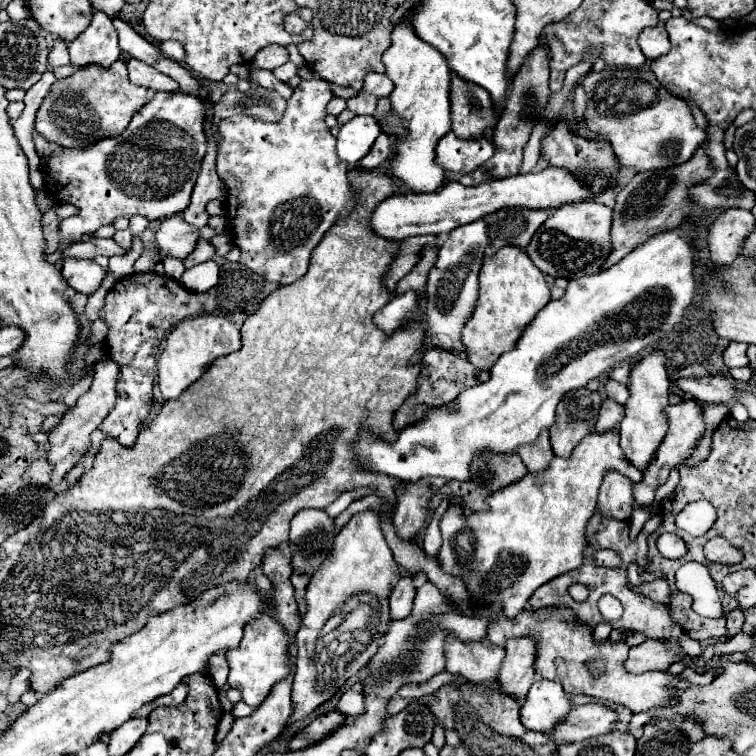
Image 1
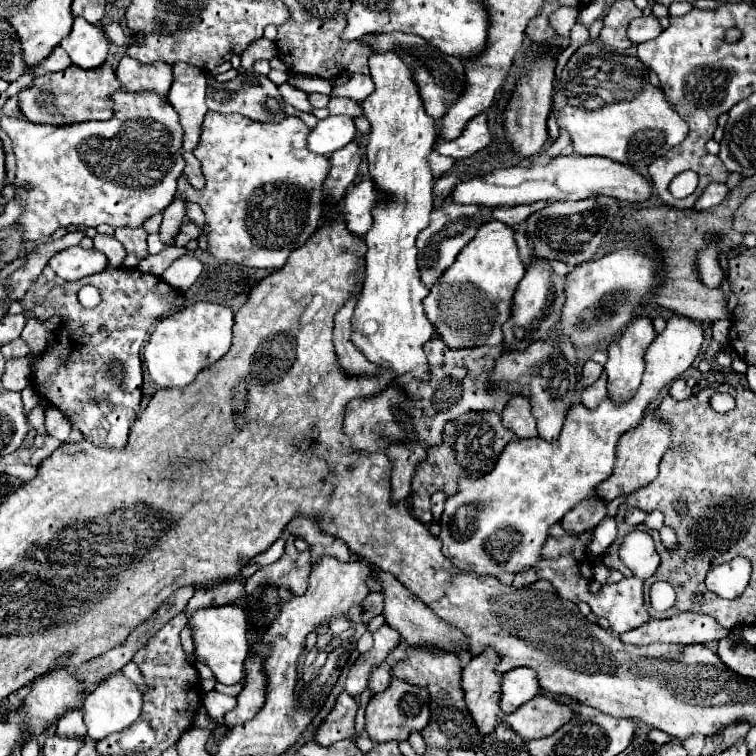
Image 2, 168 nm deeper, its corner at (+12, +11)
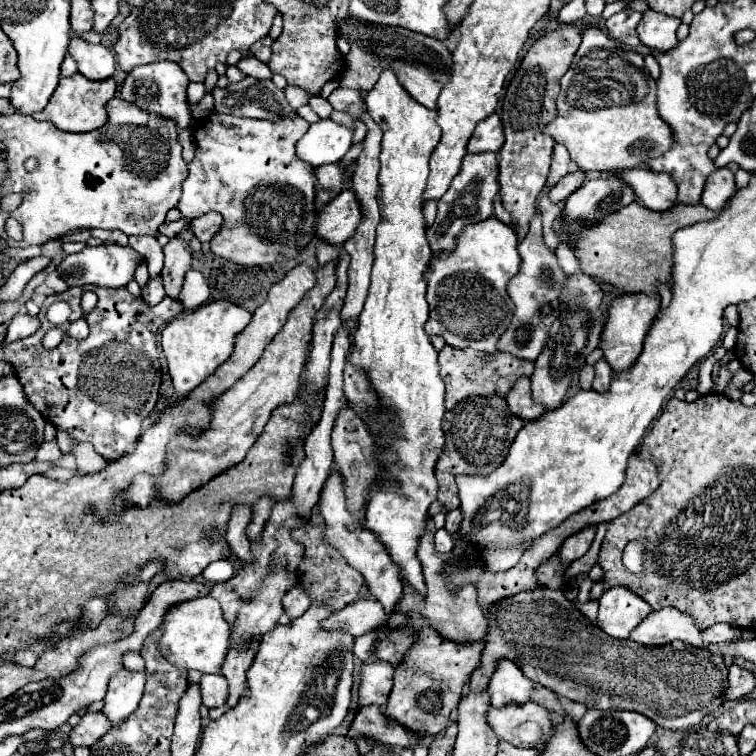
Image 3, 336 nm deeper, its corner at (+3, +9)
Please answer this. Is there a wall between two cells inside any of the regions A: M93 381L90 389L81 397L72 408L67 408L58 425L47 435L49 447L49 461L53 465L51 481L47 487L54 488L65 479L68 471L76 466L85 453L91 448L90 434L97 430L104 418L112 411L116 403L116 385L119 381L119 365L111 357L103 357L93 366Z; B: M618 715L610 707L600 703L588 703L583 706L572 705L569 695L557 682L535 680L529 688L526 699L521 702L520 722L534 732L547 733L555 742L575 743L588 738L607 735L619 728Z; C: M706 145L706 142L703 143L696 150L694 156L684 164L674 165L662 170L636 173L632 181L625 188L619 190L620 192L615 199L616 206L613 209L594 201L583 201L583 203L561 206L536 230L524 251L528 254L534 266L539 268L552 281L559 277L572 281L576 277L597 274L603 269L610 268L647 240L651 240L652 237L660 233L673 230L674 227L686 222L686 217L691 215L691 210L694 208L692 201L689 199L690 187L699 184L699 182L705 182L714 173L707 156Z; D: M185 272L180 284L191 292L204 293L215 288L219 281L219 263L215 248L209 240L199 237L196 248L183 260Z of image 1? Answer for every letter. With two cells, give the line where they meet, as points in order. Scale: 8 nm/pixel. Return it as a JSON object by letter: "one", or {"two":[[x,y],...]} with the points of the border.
{"A":"one","B":{"two":[[572,705],[567,714],[547,733]]},"C":{"two":[[613,209],[610,229],[612,249],[604,261],[605,268]]},"D":{"two":[[215,259],[208,259],[185,269]]}}

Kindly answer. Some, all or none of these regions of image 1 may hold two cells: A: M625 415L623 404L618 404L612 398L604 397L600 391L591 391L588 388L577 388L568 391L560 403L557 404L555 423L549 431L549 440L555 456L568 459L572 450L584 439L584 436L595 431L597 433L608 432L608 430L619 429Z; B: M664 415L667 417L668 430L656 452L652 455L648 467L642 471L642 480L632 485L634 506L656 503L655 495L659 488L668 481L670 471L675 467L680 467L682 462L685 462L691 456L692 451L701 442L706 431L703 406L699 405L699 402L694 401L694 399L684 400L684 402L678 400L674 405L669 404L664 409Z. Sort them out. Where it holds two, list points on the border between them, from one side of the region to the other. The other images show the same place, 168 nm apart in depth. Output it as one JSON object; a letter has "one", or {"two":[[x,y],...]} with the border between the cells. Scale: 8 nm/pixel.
{"A":{"two":[[604,397],[599,406],[594,424],[595,430]]},"B":"one"}

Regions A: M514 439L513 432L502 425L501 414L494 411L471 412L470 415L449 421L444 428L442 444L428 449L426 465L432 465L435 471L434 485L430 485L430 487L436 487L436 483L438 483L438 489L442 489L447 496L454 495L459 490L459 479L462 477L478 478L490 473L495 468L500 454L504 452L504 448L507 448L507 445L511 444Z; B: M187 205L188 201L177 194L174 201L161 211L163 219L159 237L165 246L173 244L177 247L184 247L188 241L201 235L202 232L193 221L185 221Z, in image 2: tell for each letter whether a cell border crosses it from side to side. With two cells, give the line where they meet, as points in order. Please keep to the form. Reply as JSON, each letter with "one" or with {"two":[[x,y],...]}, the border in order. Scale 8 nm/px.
{"A":"one","B":{"two":[[185,221],[172,238],[173,243]]}}

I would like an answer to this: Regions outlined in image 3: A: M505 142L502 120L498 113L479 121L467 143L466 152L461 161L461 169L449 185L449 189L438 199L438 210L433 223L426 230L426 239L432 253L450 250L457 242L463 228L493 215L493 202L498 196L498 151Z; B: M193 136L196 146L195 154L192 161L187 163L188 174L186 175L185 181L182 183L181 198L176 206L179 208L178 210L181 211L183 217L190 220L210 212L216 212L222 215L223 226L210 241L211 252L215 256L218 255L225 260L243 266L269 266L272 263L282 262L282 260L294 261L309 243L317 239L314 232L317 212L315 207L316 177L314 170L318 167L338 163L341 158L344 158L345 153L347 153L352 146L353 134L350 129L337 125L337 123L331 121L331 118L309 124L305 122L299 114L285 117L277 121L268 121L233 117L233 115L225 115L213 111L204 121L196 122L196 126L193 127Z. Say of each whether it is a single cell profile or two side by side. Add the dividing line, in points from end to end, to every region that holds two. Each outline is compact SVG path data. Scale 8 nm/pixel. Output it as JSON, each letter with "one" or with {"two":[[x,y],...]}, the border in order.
{"A":{"two":[[466,152],[490,150],[497,153]]},"B":{"two":[[310,124],[294,146],[295,154],[314,169]]}}

